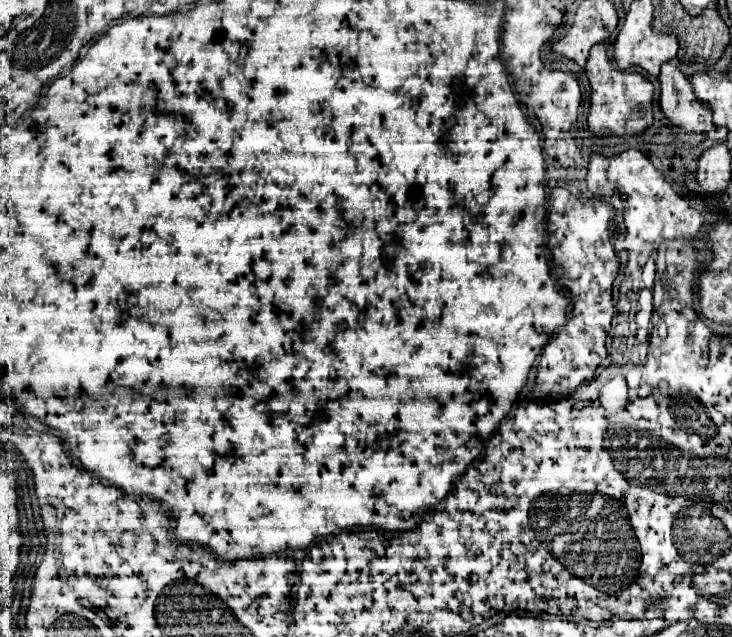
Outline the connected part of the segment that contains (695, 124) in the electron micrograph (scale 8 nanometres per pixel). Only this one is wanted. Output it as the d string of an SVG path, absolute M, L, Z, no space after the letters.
M666 62L660 70L660 108L664 116L686 132L706 134L714 128L712 112L694 96L690 80L676 64Z

